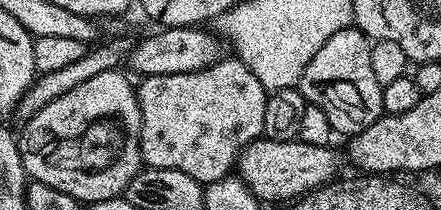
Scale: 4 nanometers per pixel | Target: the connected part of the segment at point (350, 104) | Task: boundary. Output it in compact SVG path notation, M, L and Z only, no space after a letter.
M350 25L339 29L335 37L327 37L323 49L319 49L319 53L311 57L307 69L303 69L299 90L306 104L323 109L338 136L358 135L363 129L375 125L385 110L382 85L371 66L372 48L369 38L356 26Z

